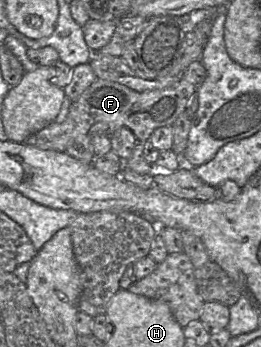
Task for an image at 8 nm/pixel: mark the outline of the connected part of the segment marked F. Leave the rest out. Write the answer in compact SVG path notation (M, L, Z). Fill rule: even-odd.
M179 77L173 86L162 90L137 92L131 88L103 79L96 79L76 101L71 103L67 117L62 123L52 122L29 136L24 143L43 150L63 152L85 164L93 164L96 157L91 140L97 134L110 136L121 127L129 128L139 142L146 142L154 129L171 126L185 111L197 86Z

